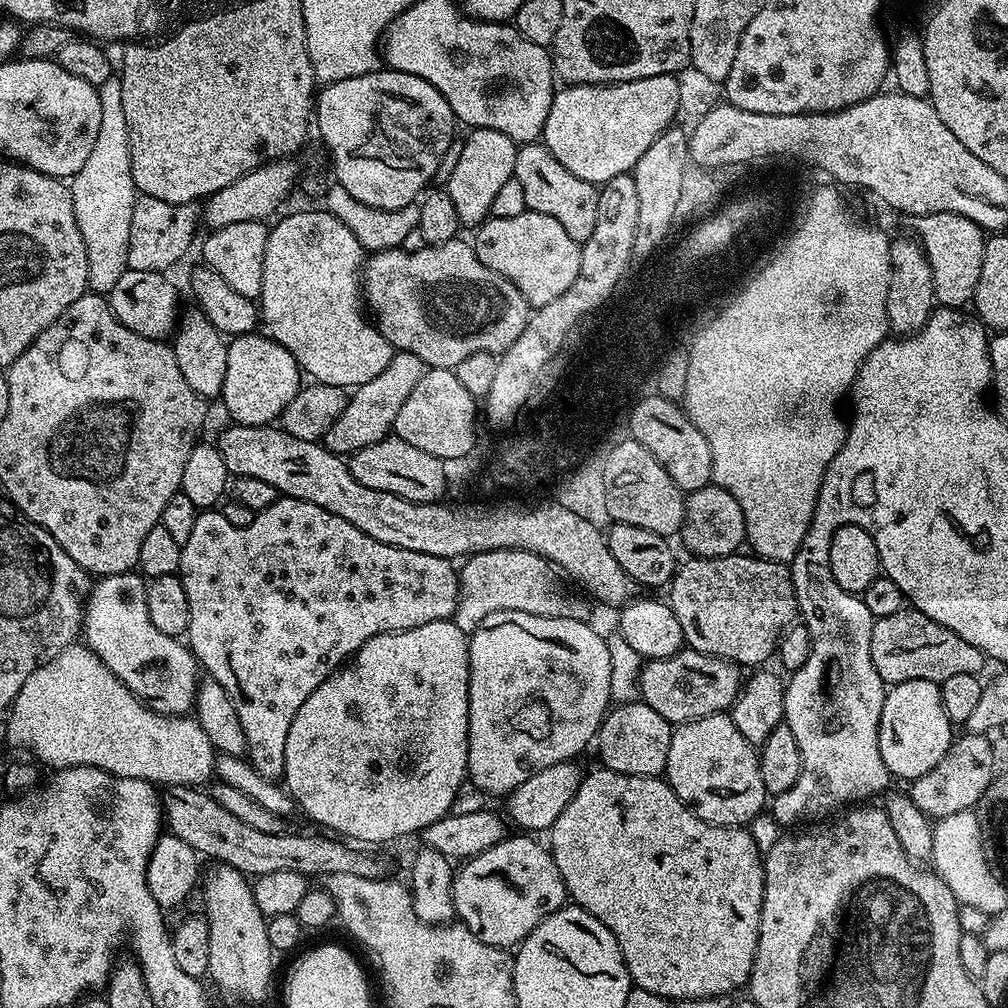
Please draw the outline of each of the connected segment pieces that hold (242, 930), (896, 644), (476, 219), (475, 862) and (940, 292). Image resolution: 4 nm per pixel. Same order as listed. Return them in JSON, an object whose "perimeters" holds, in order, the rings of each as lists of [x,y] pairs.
{"perimeters":[[[[219,862],[202,876],[204,909],[202,915],[210,926],[210,962],[208,976],[224,992],[248,1004],[260,1004],[268,996],[272,984],[274,953],[268,937],[268,920],[254,902],[249,877],[229,864]]],[[[905,606],[898,610],[898,614],[886,614],[873,623],[870,634],[870,658],[874,662],[874,670],[883,678],[885,685],[901,684],[907,680],[925,680],[940,685],[946,678],[957,674],[983,673],[986,657],[970,642],[958,638],[954,630],[926,618],[917,608]]],[[[473,128],[467,134],[468,140],[462,143],[462,155],[451,165],[446,191],[450,194],[450,202],[454,202],[461,225],[479,226],[489,219],[498,190],[502,190],[506,181],[513,179],[518,146],[498,130]]],[[[509,835],[490,850],[463,861],[452,878],[452,901],[459,923],[477,940],[505,950],[519,945],[538,922],[565,907],[569,899],[551,851],[531,835],[516,835],[520,836]]],[[[953,212],[926,214],[915,217],[915,235],[930,262],[934,278],[935,303],[945,308],[963,309],[972,299],[982,274],[982,250],[986,239],[985,229],[973,220]]]]}

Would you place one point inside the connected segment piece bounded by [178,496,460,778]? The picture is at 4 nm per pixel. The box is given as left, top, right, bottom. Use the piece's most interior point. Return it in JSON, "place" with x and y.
{"place":[276,607]}

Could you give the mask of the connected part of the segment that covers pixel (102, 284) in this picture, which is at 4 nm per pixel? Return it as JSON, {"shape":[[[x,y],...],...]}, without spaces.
{"shape":[[[114,74],[99,84],[98,91],[102,102],[98,138],[94,138],[94,150],[90,150],[90,158],[86,158],[82,170],[71,177],[70,191],[74,218],[78,222],[78,230],[82,230],[82,242],[86,242],[88,287],[93,293],[107,294],[128,268],[130,222],[137,215],[138,193],[132,177],[130,130],[126,130],[126,113],[122,111],[119,75]]]}

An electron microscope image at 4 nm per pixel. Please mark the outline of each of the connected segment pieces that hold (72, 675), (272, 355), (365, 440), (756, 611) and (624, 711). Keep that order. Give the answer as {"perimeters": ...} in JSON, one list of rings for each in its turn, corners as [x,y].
{"perimeters":[[[[80,642],[62,650],[58,658],[38,666],[22,682],[22,690],[13,698],[7,716],[8,744],[33,752],[41,765],[49,764],[52,770],[94,766],[115,776],[148,780],[165,787],[202,786],[215,773],[215,748],[193,717],[166,716],[152,710],[100,661],[98,654]]],[[[249,334],[246,336],[233,336],[227,341],[228,353],[226,354],[226,382],[222,386],[219,399],[224,400],[224,408],[238,424],[271,425],[279,421],[280,415],[286,406],[300,393],[302,387],[302,369],[296,359],[267,334]]],[[[393,351],[386,370],[382,370],[378,378],[370,378],[370,382],[359,385],[349,395],[342,414],[334,422],[334,426],[326,430],[322,441],[324,447],[337,454],[351,454],[383,440],[392,432],[392,423],[394,418],[398,418],[398,410],[402,410],[402,402],[410,398],[410,390],[418,386],[418,378],[422,378],[425,370],[426,366],[422,358],[418,358],[418,354]]],[[[733,554],[731,556],[698,556],[688,558],[676,569],[676,575],[667,585],[667,603],[672,605],[682,626],[684,643],[691,651],[701,652],[707,656],[717,656],[731,664],[760,666],[763,660],[773,659],[780,639],[786,629],[797,619],[796,595],[792,585],[789,565],[755,554]]],[[[643,702],[617,703],[600,723],[598,745],[603,767],[618,774],[631,776],[660,776],[666,766],[666,754],[670,754],[670,738],[674,731],[658,710],[650,710]]]]}

